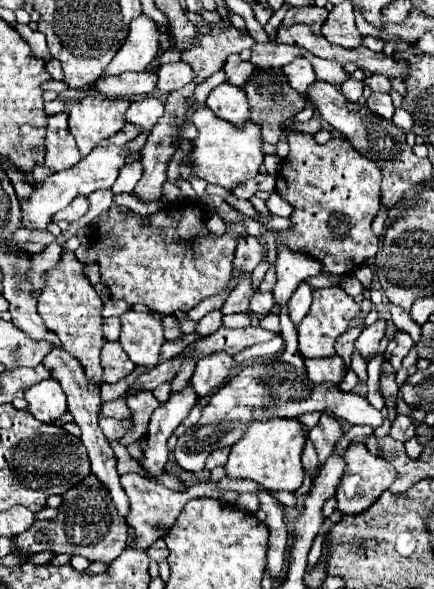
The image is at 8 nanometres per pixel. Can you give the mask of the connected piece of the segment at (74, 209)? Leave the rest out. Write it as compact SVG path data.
M79 196L79 198L75 198L75 200L65 208L65 210L57 212L57 214L53 216L53 222L59 222L59 220L75 222L75 220L79 220L79 218L87 212L87 208L89 208L87 198L85 198L85 196Z

